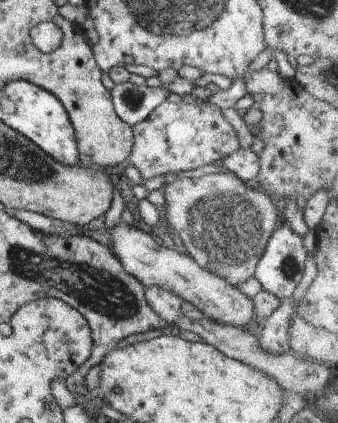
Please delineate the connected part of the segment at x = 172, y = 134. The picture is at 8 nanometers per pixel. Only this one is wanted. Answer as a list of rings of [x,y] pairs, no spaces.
[[[164,101],[142,122],[131,126],[131,131],[133,143],[127,156],[128,164],[132,164],[137,178],[142,180],[162,174],[200,169],[201,166],[220,161],[241,148],[236,132],[222,116],[222,110],[216,105],[200,101],[193,103]]]

